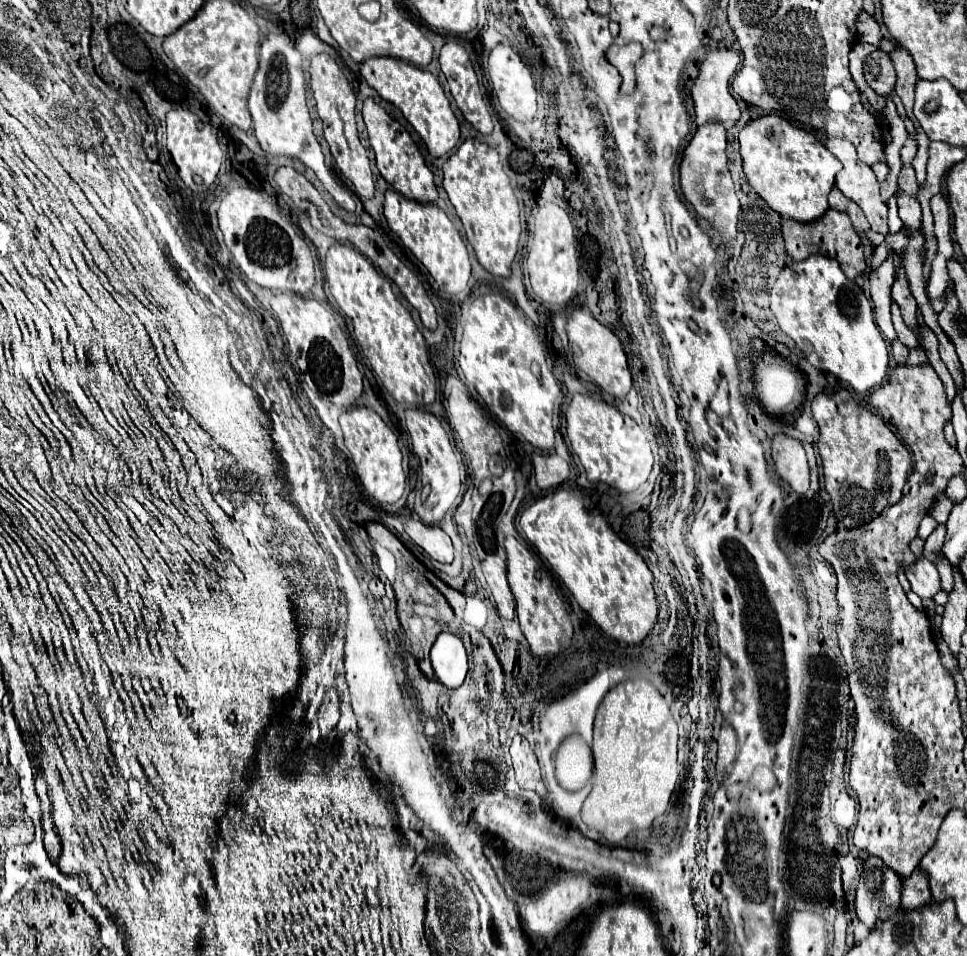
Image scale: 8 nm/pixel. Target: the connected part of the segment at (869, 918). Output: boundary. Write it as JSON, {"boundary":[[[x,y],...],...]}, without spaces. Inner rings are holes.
{"boundary":[[[867,857],[855,893],[859,919],[869,929],[873,929],[879,919],[885,921],[887,917],[891,917],[891,913],[899,911],[901,891],[901,877],[891,871],[879,857]]]}

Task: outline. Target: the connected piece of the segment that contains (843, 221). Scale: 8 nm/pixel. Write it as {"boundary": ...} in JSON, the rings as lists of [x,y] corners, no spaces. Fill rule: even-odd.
{"boundary":[[[827,209],[823,217],[811,221],[811,223],[799,223],[795,219],[785,219],[783,221],[783,239],[785,239],[787,253],[795,261],[803,261],[803,259],[807,259],[813,253],[821,253],[825,257],[835,259],[849,279],[855,279],[857,275],[861,275],[865,271],[863,243],[861,243],[861,237],[857,235],[857,231],[853,229],[847,213],[839,213],[835,209]]]}

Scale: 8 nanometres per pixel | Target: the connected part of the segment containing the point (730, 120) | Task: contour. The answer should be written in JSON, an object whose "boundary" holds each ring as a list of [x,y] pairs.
{"boundary":[[[713,49],[705,55],[703,63],[699,65],[699,77],[693,83],[691,95],[695,101],[695,123],[697,127],[705,123],[723,123],[723,125],[735,125],[741,119],[741,111],[733,95],[729,93],[729,79],[739,67],[739,55],[729,49]]]}

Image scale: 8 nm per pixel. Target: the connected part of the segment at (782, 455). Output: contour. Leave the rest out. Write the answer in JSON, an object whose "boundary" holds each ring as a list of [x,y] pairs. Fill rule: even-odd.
{"boundary":[[[775,435],[771,445],[771,457],[775,463],[775,473],[791,485],[791,489],[803,495],[809,489],[809,465],[803,445],[789,435]]]}

